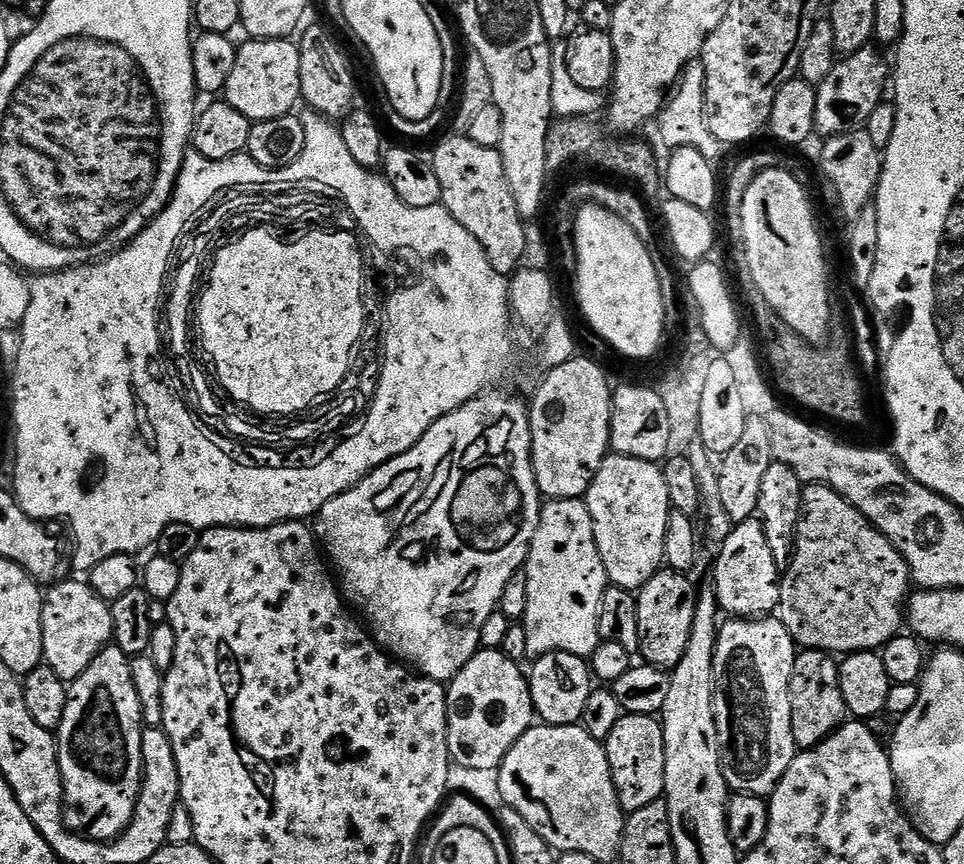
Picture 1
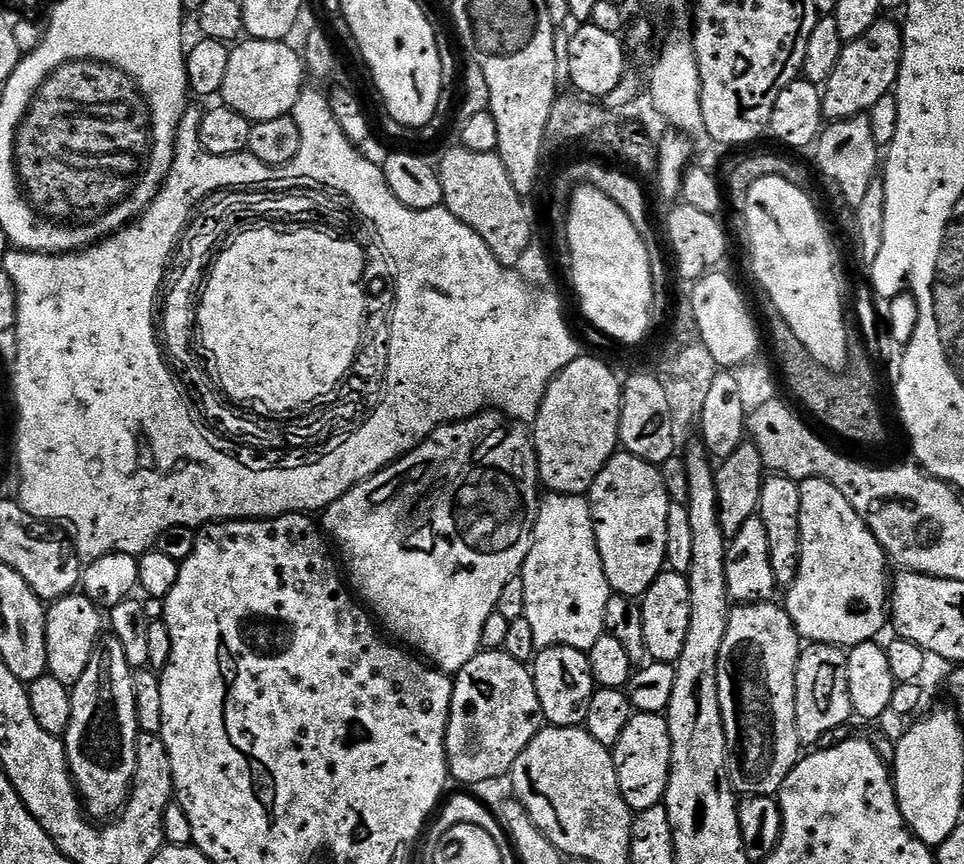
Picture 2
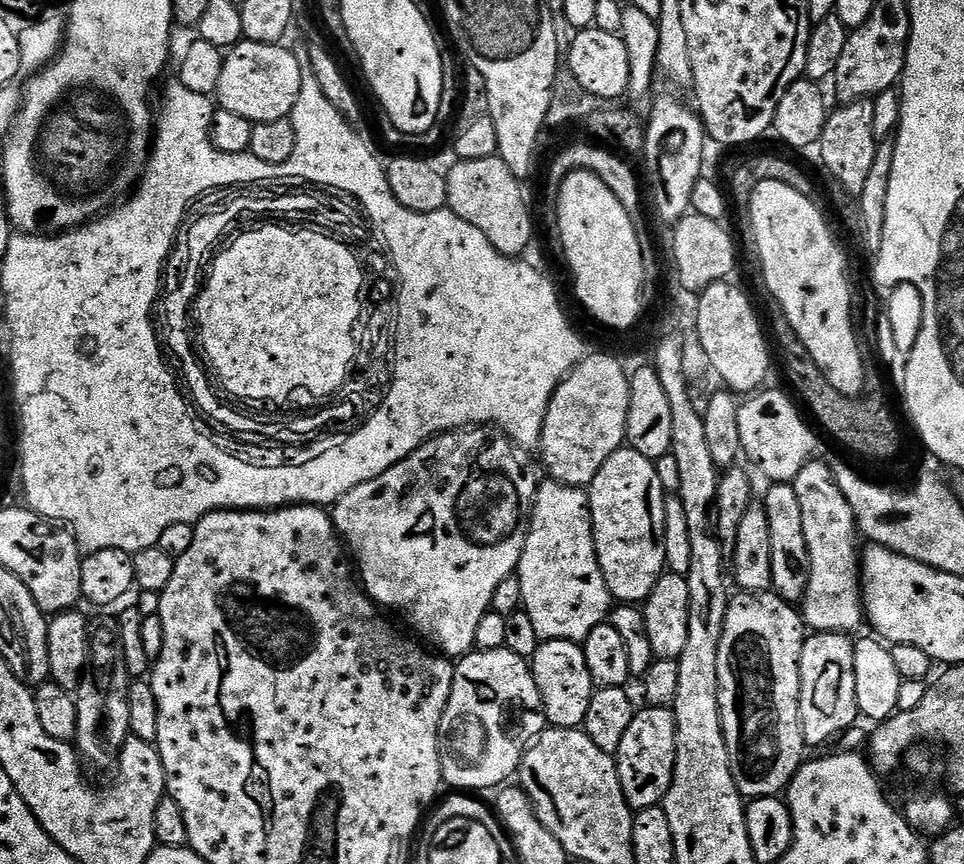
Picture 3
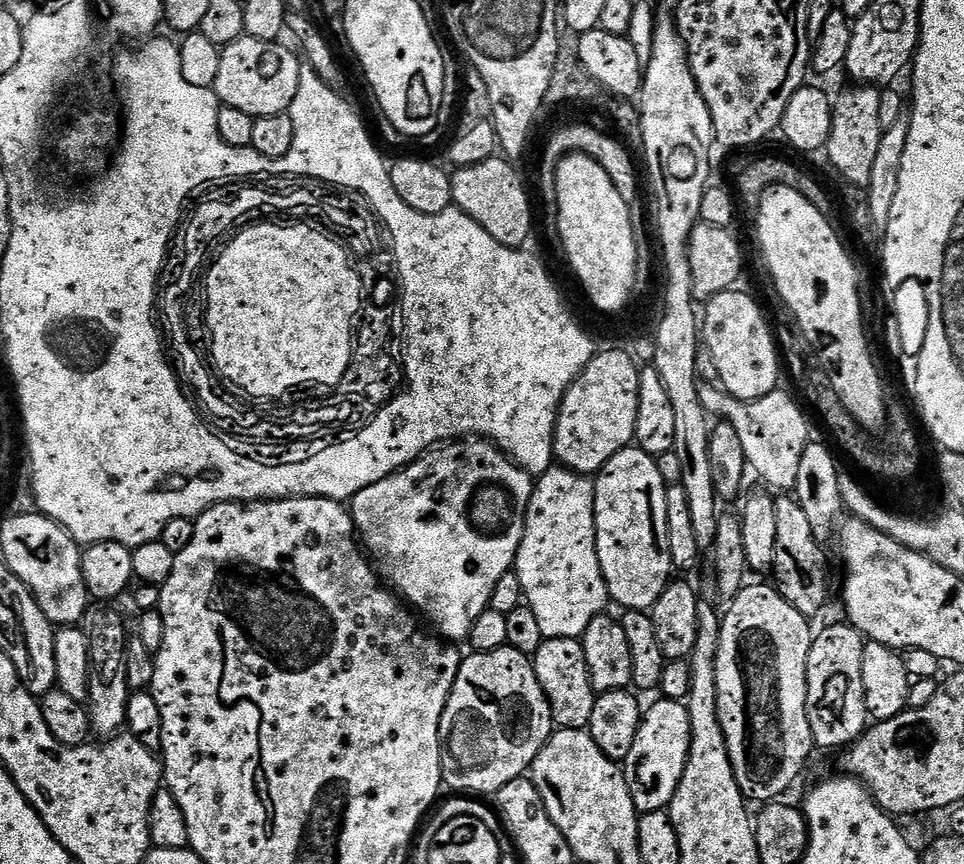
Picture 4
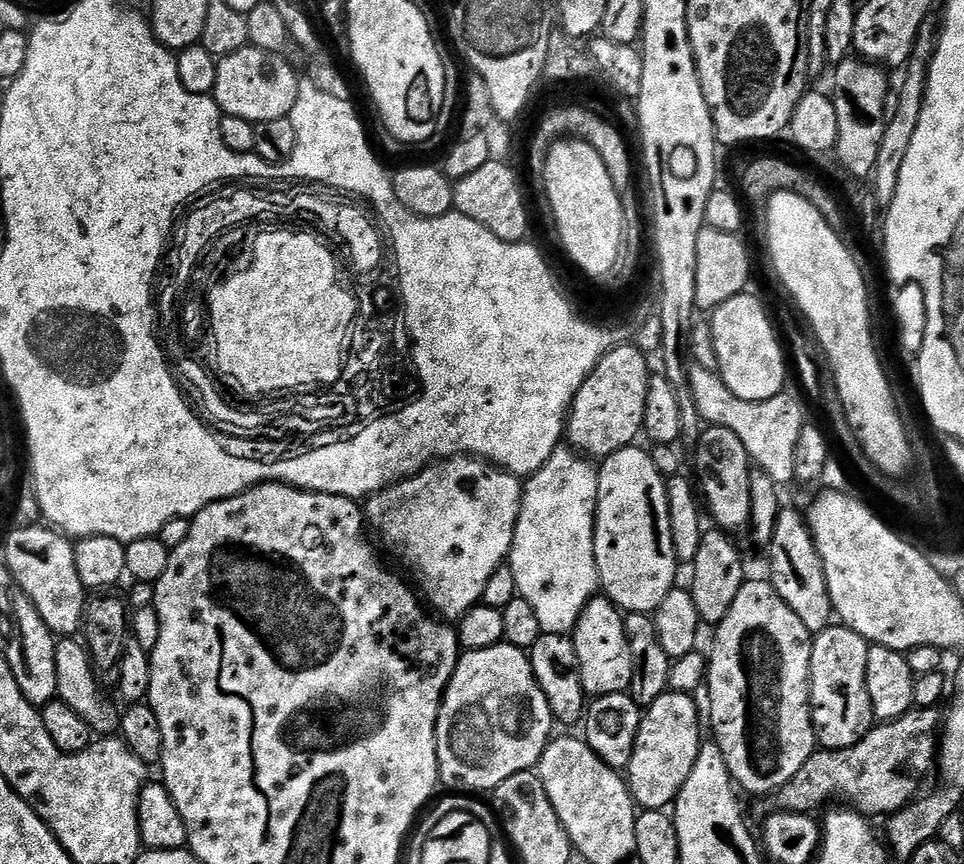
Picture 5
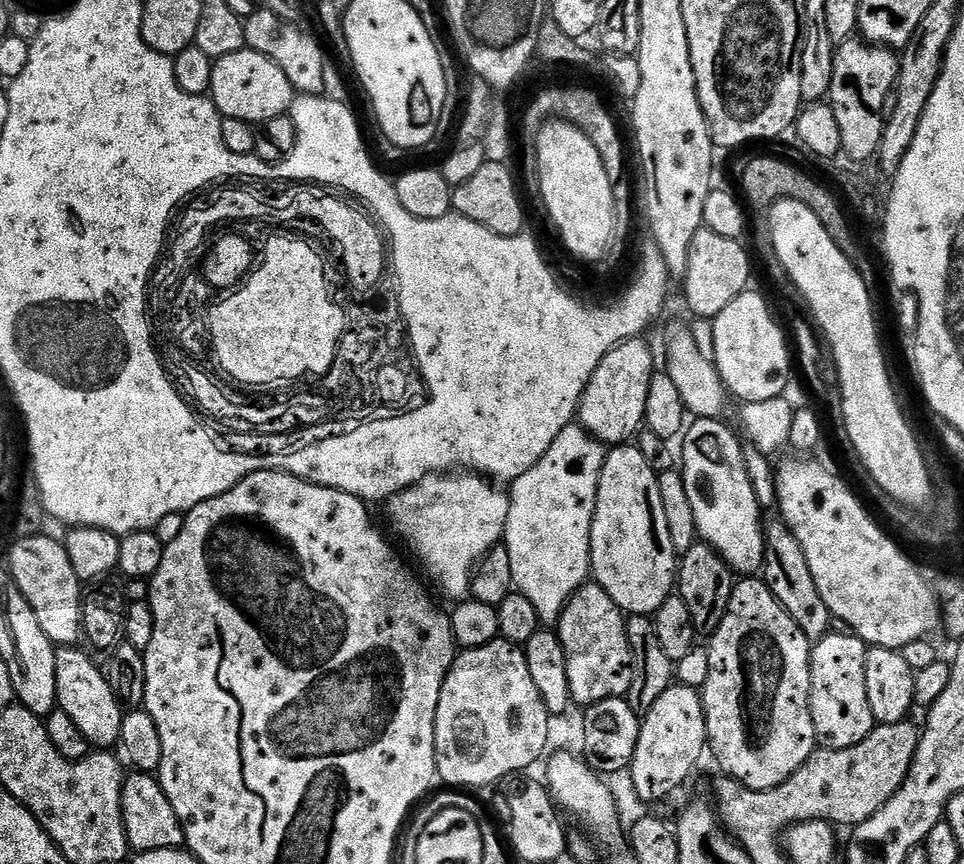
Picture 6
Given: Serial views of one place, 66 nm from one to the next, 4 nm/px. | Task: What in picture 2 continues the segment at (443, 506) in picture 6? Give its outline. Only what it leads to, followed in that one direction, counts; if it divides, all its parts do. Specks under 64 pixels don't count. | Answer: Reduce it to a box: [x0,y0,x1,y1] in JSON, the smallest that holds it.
[322,410,541,674]

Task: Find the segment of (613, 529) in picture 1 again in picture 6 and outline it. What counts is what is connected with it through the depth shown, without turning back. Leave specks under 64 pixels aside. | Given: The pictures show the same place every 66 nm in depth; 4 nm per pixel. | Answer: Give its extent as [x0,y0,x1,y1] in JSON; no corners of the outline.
[592,446,678,617]

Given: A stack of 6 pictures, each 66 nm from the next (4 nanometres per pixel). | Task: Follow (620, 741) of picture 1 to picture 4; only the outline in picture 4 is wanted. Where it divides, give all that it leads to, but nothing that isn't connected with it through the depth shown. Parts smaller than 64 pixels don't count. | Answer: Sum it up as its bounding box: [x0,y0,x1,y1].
[622,699,692,814]

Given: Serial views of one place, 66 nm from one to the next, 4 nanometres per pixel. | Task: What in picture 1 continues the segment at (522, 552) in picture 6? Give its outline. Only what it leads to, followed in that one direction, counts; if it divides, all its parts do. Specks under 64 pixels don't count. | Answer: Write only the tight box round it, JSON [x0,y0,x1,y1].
[522,499,610,658]

